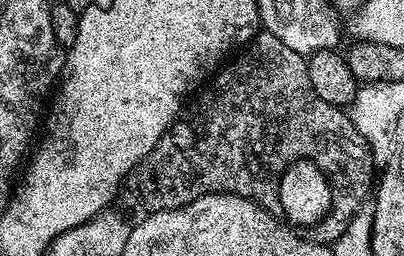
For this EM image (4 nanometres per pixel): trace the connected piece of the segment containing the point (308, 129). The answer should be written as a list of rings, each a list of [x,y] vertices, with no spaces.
[[[264,31],[258,32],[249,43],[241,54],[238,52],[232,60],[216,70],[212,80],[188,102],[187,108],[161,136],[159,143],[155,143],[153,150],[129,173],[127,190],[145,208],[146,214],[178,209],[208,193],[234,193],[236,197],[254,201],[281,219],[283,211],[279,207],[279,177],[293,159],[303,159],[303,155],[327,165],[329,175],[335,177],[335,181],[339,179],[339,189],[343,187],[347,193],[349,189],[353,195],[359,191],[353,189],[353,185],[361,185],[363,191],[374,188],[374,150],[365,142],[363,135],[359,135],[355,123],[342,106],[326,103],[315,95],[311,79],[307,76],[306,58],[291,51],[291,47],[275,39],[275,35]]]

